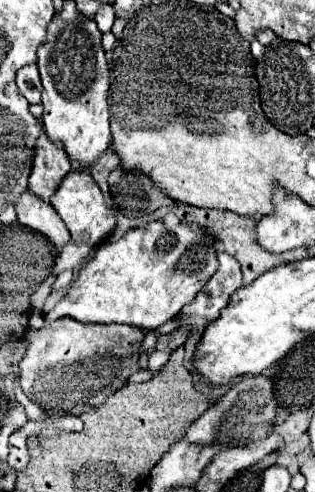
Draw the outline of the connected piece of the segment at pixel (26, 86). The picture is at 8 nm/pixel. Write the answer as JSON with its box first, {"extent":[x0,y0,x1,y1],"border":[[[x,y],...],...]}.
{"extent":[16,65,42,103],"border":[[[28,65],[22,67],[16,73],[16,85],[20,89],[20,93],[26,97],[26,101],[30,103],[40,103],[40,93],[42,93],[42,83],[40,83],[40,75],[38,75],[38,67],[36,65]]]}

